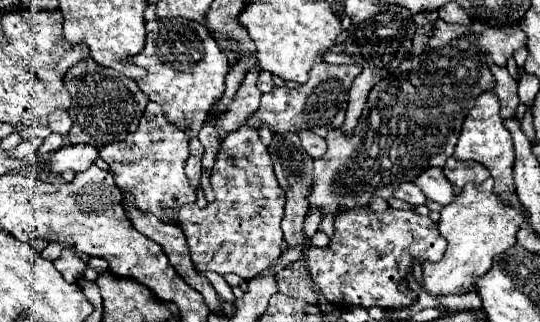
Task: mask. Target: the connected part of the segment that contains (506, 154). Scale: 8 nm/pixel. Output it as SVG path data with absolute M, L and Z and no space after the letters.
M482 92L480 98L476 100L474 108L468 112L468 116L462 124L462 132L460 132L456 150L454 150L454 158L456 160L476 160L476 162L484 164L490 170L490 176L494 178L494 188L504 188L502 200L508 206L522 208L522 204L518 202L518 198L514 194L514 180L512 180L512 166L514 166L512 136L504 128L498 110L500 110L500 104L498 104L496 94L494 92Z

